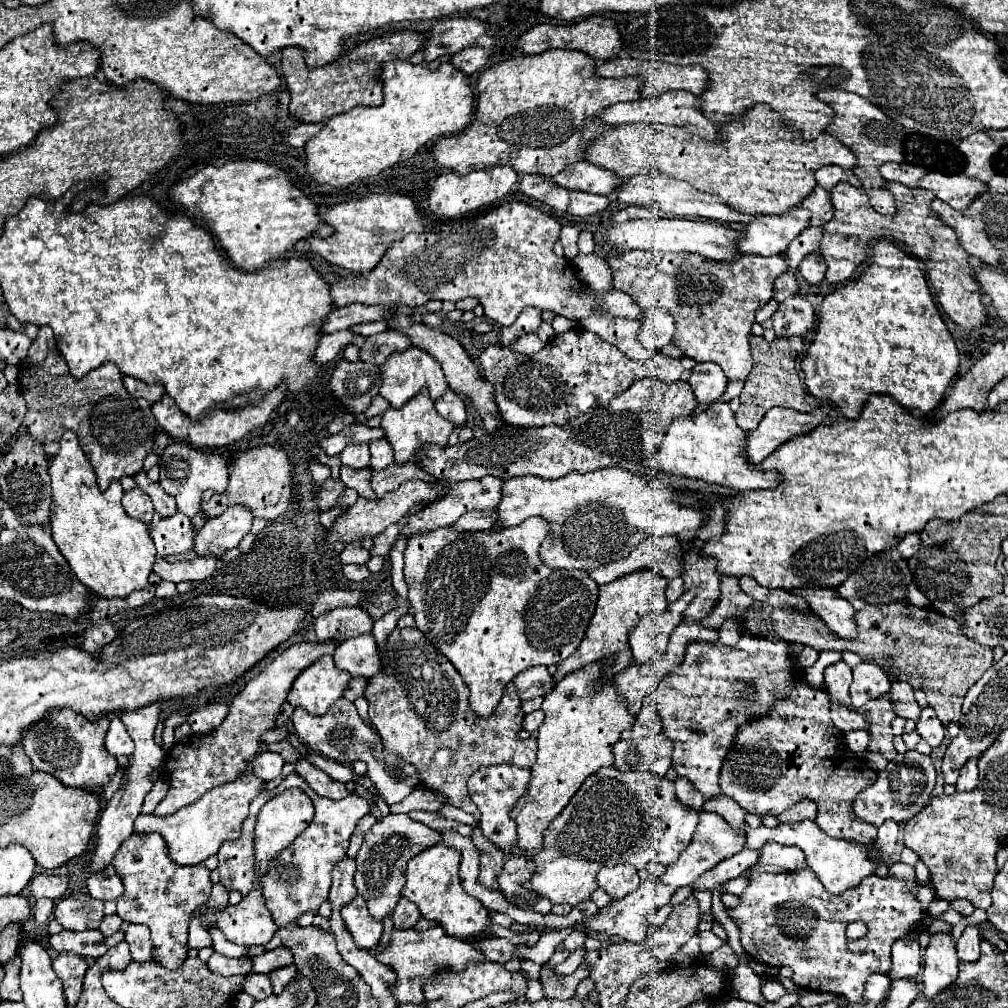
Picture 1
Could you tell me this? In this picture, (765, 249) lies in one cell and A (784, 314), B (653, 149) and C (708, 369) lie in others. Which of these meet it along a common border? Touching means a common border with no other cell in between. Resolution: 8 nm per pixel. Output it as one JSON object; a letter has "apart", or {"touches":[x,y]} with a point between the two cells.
{"A":"apart","B":{"touches":[775,214]},"C":"apart"}

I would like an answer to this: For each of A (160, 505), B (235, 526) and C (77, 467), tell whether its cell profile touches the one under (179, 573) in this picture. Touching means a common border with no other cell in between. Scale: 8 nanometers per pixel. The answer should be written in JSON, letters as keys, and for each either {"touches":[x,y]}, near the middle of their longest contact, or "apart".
{"A":"apart","B":{"touches":[209,553]},"C":{"touches":[153,564]}}

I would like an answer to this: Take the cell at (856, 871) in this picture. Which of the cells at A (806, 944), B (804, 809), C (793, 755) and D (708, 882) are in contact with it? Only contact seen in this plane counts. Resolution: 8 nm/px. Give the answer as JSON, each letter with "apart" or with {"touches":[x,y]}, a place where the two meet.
{"A":{"touches":[835,893]},"B":{"touches":[798,822]},"C":{"touches":[838,837]},"D":{"touches":[751,849]}}

